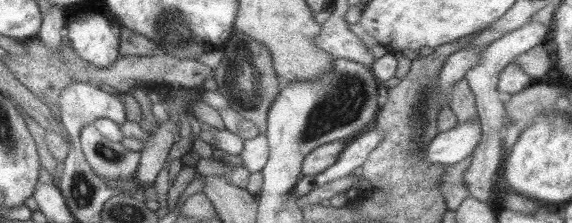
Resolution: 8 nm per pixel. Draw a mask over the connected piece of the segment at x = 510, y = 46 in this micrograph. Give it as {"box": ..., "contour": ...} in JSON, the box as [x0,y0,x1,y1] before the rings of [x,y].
{"box":[463,22,549,205],"contour":[[[527,22],[526,25],[518,28],[518,30],[504,34],[502,38],[494,40],[494,42],[483,48],[482,57],[478,59],[480,63],[471,68],[464,76],[469,82],[469,86],[477,92],[475,103],[477,116],[483,131],[482,138],[474,149],[473,155],[471,155],[471,165],[468,166],[463,174],[470,197],[477,198],[482,202],[490,202],[492,205],[496,202],[492,198],[492,194],[494,194],[492,188],[494,188],[494,178],[498,174],[498,168],[502,166],[502,158],[504,156],[503,131],[505,114],[507,113],[505,105],[499,97],[498,83],[501,72],[508,67],[508,64],[515,61],[520,54],[524,54],[540,43],[544,43],[544,37],[549,31],[540,22]]]}

